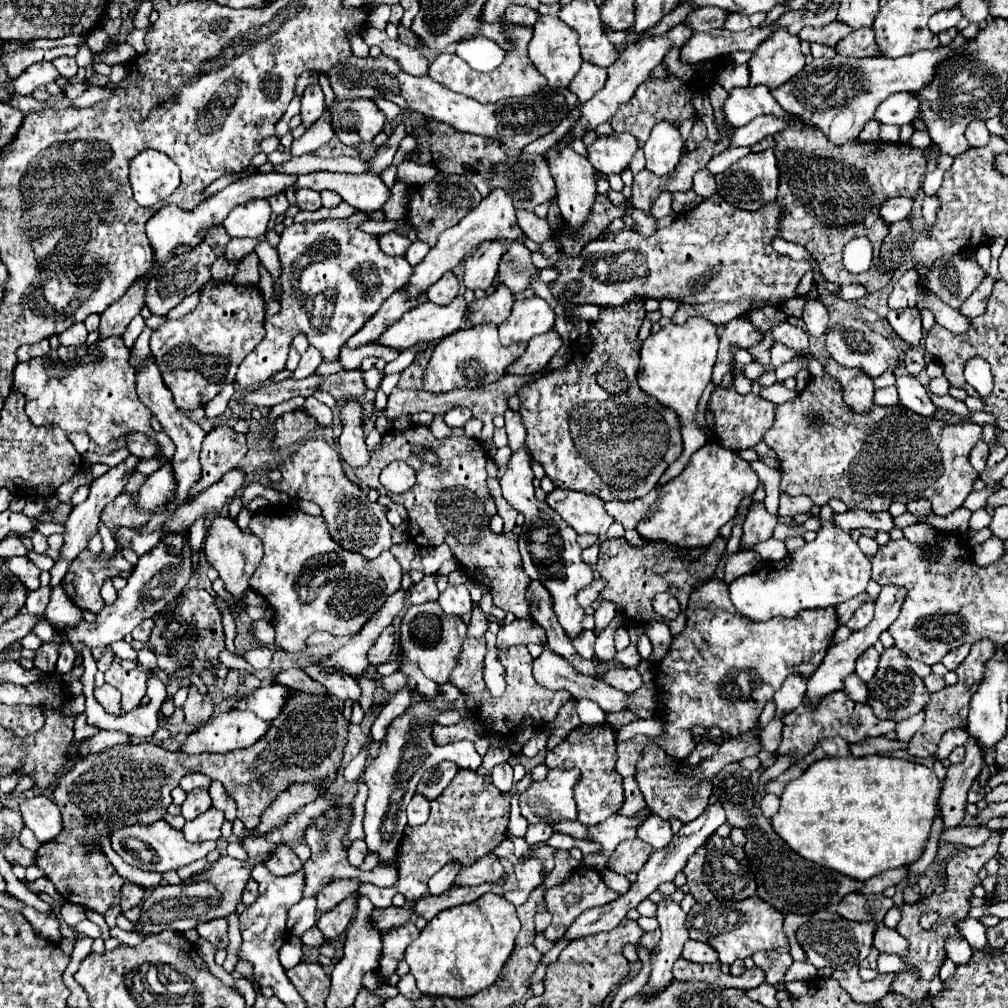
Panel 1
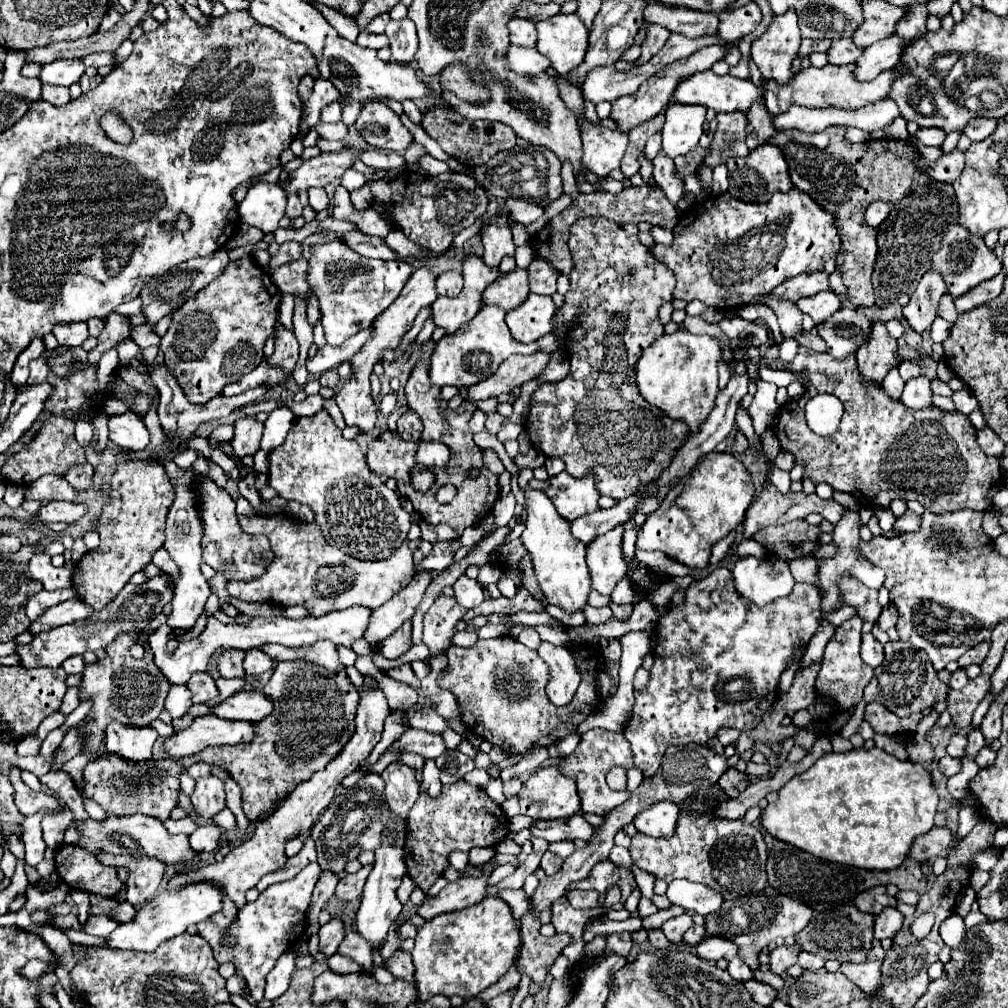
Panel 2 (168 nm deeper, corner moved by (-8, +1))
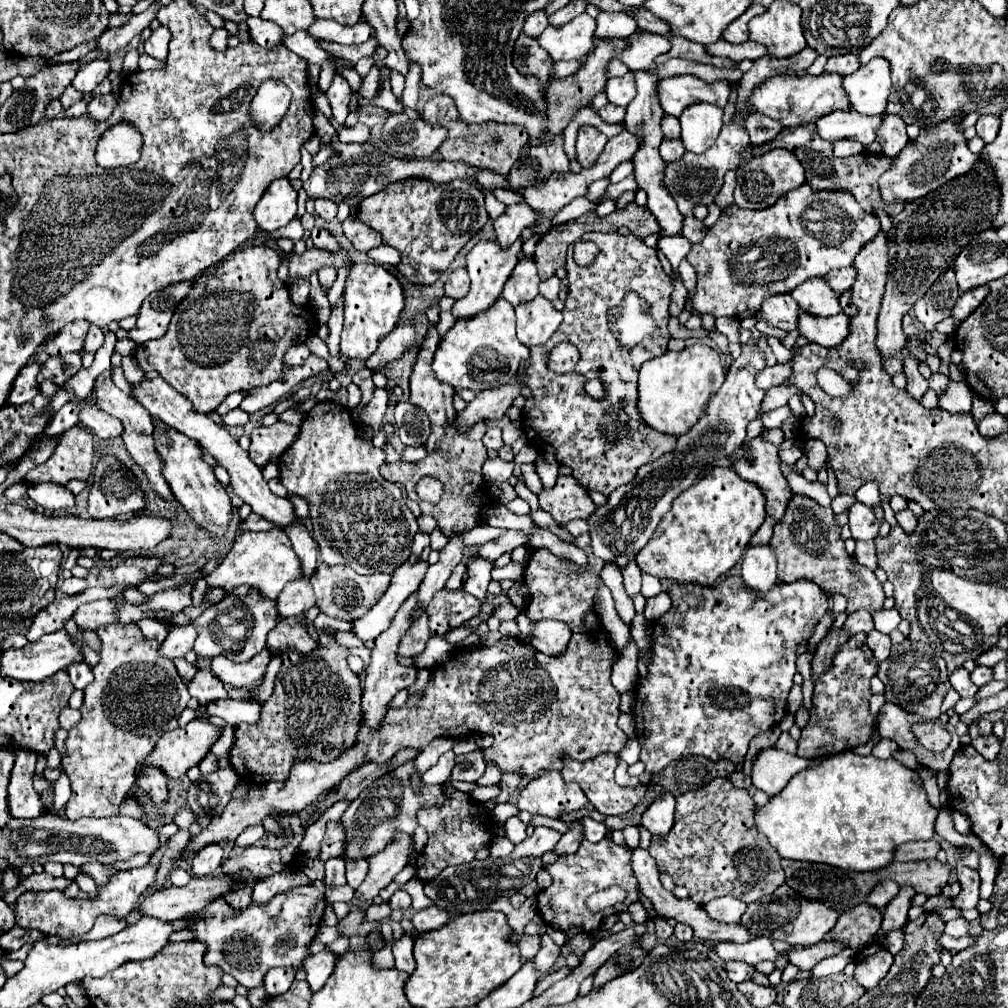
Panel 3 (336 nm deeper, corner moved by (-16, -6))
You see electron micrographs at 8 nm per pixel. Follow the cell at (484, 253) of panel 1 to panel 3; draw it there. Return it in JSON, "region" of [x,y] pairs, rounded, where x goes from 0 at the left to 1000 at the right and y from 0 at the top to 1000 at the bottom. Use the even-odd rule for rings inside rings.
{"region":[[[522,201],[514,203],[504,203],[502,209],[490,219],[490,229],[492,229],[492,241],[498,247],[504,247],[518,231],[520,225],[530,223],[532,213]]]}

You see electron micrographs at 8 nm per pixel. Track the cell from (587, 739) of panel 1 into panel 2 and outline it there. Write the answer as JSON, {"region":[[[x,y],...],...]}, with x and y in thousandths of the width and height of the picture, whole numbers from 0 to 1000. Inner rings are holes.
{"region":[[[591,722],[591,724],[585,724],[577,730],[573,742],[565,750],[558,752],[554,762],[560,770],[565,770],[565,772],[571,774],[573,788],[575,788],[575,794],[577,794],[577,804],[583,806],[583,808],[599,810],[599,808],[603,808],[605,804],[609,804],[611,800],[615,800],[617,796],[621,796],[625,792],[623,784],[611,786],[611,784],[603,782],[599,770],[607,760],[619,760],[619,762],[629,760],[627,744],[623,740],[623,734],[619,732],[619,728],[611,728],[611,726],[605,726],[605,724]]]}

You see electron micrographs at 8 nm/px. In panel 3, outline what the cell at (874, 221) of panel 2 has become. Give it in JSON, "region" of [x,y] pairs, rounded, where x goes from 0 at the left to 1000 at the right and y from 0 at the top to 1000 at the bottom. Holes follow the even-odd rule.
{"region":[[[802,184],[782,189],[766,205],[756,209],[736,207],[724,203],[716,207],[716,213],[704,225],[694,241],[688,241],[683,259],[690,267],[692,279],[688,291],[683,291],[683,299],[694,311],[708,314],[748,314],[758,297],[774,291],[786,291],[792,283],[804,275],[815,275],[825,267],[843,265],[853,245],[873,231],[873,217],[865,211],[857,211],[841,191],[810,189]]]}

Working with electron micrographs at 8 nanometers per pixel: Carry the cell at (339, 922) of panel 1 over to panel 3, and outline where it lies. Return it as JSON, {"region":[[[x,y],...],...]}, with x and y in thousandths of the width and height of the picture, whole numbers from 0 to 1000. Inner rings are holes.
{"region":[[[321,941],[321,943],[313,945],[313,947],[308,947],[308,949],[302,953],[302,963],[304,963],[304,967],[306,967],[304,973],[308,975],[310,983],[315,983],[315,981],[321,979],[323,971],[329,967],[329,963],[331,963],[331,959],[333,959],[333,951],[335,951],[333,945]]]}

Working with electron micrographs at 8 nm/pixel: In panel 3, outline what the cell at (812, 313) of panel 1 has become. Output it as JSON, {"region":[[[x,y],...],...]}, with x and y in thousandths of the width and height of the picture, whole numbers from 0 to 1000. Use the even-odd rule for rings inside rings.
{"region":[[[815,275],[800,279],[798,283],[790,285],[784,293],[790,297],[790,301],[796,305],[796,309],[800,309],[804,313],[825,314],[825,313],[835,311],[831,291],[825,291],[825,287],[821,287],[821,283],[817,283]]]}

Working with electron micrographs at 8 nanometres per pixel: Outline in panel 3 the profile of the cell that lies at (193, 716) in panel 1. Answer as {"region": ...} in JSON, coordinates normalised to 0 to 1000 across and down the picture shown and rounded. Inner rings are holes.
{"region":[[[196,664],[192,674],[187,678],[187,684],[188,684],[188,689],[196,693],[198,699],[206,699],[210,695],[226,691],[222,678],[214,670],[210,670],[208,664]]]}

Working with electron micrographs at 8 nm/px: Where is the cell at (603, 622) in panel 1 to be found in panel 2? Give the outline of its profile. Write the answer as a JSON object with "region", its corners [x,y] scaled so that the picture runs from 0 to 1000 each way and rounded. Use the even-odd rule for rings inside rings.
{"region":[[[621,571],[611,579],[611,583],[609,583],[609,587],[607,587],[605,593],[611,599],[627,599],[629,585],[627,585],[627,581],[623,581],[623,573]]]}

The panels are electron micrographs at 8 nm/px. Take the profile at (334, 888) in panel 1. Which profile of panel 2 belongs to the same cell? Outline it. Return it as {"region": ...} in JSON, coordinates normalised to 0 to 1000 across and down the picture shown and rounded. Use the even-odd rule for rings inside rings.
{"region":[[[363,857],[353,867],[343,867],[333,879],[333,891],[337,891],[337,893],[353,893],[353,891],[357,891],[367,865],[369,865],[369,857]]]}

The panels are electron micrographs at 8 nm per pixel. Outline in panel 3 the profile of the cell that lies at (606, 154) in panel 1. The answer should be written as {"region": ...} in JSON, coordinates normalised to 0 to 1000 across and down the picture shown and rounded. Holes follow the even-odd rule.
{"region":[[[577,124],[573,128],[573,140],[571,140],[573,162],[579,168],[585,168],[591,162],[591,158],[595,156],[601,140],[603,140],[603,136],[595,128],[591,128],[587,124]]]}

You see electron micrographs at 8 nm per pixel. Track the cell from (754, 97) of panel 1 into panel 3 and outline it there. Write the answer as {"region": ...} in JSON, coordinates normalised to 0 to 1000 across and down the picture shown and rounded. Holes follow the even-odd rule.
{"region":[[[673,74],[655,78],[655,102],[659,112],[675,116],[675,112],[688,102],[708,102],[712,106],[722,104],[724,96],[724,80],[708,80],[698,82],[688,74]]]}

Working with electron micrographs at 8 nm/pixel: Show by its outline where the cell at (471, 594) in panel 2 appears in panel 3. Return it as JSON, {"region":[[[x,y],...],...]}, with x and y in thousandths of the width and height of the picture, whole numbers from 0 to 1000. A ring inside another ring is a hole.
{"region":[[[472,551],[464,553],[464,574],[460,578],[460,586],[470,590],[476,598],[482,596],[482,590],[484,590],[484,578],[486,578],[486,566],[488,566],[488,559],[482,557],[482,555],[476,555]]]}

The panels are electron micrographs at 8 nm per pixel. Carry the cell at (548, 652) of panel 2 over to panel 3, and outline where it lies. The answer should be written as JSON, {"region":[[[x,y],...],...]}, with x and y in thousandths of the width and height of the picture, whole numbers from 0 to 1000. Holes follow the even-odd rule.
{"region":[[[548,614],[534,616],[530,626],[526,628],[530,644],[534,644],[536,648],[546,650],[546,652],[558,650],[562,646],[562,642],[563,642],[566,631],[567,626],[565,626],[563,618]]]}

